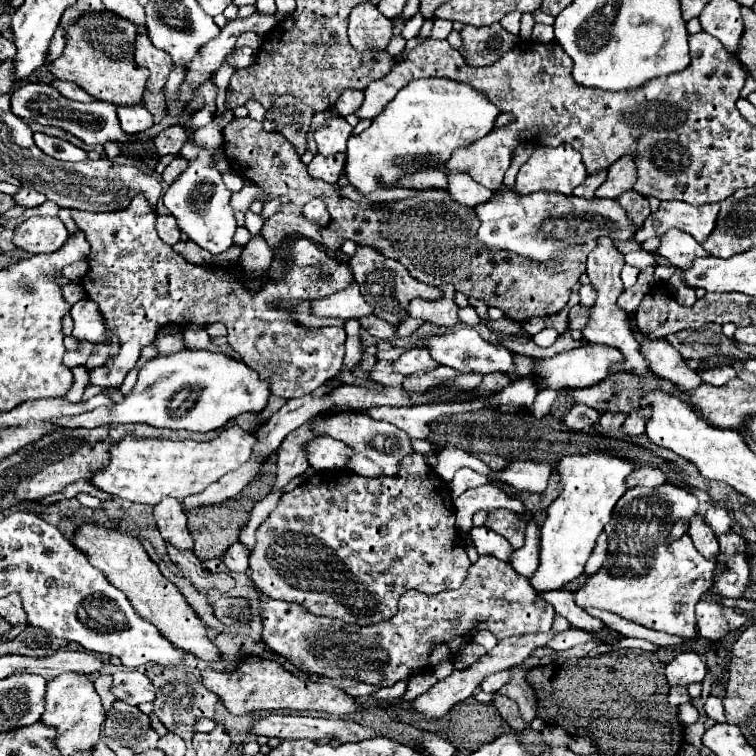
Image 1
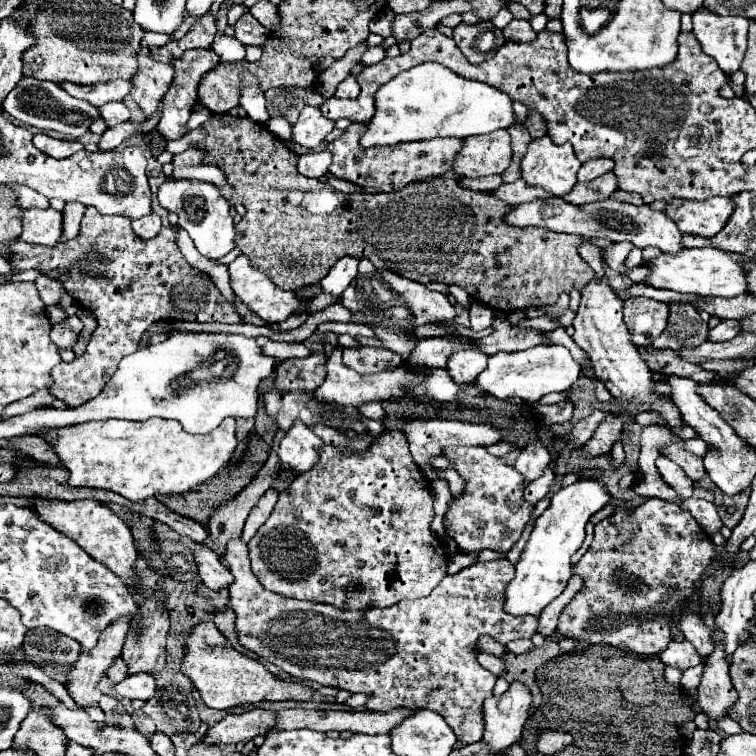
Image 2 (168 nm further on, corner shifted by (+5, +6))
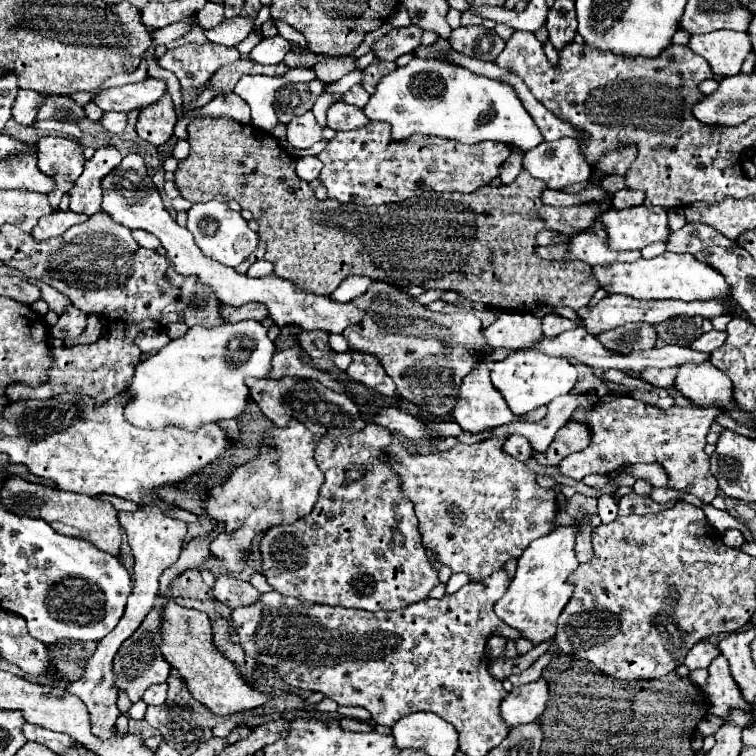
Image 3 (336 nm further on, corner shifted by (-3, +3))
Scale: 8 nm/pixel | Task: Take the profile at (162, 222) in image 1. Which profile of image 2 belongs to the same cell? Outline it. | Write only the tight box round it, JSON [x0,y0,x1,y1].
[132,213,162,239]

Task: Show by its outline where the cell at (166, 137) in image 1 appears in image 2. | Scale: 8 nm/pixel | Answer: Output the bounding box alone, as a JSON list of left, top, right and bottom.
[156,49,218,141]

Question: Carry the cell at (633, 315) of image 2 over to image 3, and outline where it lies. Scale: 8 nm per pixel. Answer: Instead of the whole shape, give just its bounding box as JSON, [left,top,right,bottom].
[596,322,656,352]

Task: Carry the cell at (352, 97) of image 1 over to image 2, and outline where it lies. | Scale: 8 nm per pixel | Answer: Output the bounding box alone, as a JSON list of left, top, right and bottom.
[334,75,360,99]

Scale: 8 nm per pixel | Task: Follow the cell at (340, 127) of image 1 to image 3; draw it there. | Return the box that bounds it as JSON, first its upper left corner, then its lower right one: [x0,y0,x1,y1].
[286,110,322,148]

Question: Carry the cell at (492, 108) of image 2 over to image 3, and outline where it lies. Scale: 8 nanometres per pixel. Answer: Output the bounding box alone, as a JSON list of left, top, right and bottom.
[362,56,544,150]

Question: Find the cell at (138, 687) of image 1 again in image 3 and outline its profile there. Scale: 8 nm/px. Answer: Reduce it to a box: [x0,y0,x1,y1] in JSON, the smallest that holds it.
[142,684,168,706]

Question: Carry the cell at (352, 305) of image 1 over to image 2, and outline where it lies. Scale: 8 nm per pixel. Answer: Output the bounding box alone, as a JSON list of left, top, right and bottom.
[230,255,340,323]

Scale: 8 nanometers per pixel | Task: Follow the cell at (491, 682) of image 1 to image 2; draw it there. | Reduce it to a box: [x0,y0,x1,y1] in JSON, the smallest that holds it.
[224,537,538,743]

